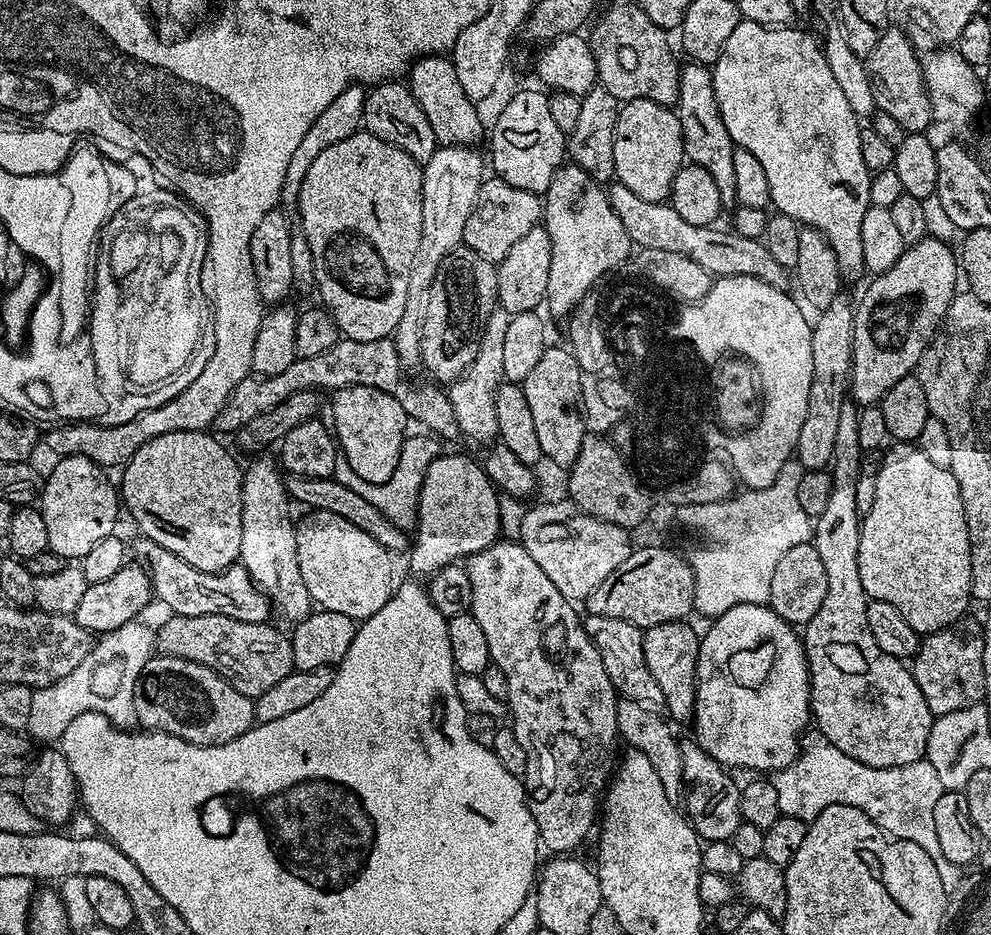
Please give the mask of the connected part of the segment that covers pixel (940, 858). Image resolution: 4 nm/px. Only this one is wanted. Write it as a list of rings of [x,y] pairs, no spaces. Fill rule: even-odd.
[[[815,739],[803,745],[793,764],[771,777],[774,790],[778,790],[780,815],[811,822],[826,810],[826,806],[854,806],[875,820],[889,836],[922,846],[922,850],[930,854],[934,866],[938,866],[938,878],[942,878],[944,891],[959,893],[962,888],[961,865],[945,858],[938,847],[938,833],[934,830],[934,805],[946,790],[942,782],[938,782],[938,774],[928,759],[897,768],[875,768],[842,754],[842,750],[829,740]]]

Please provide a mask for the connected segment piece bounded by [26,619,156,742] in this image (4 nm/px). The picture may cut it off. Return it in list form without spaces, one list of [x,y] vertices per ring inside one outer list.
[[[139,619],[118,626],[118,630],[103,633],[93,643],[90,654],[66,674],[45,688],[37,688],[32,693],[30,702],[30,722],[26,729],[33,741],[59,741],[64,728],[78,718],[78,714],[97,712],[105,716],[115,728],[132,730],[137,727],[136,719],[136,684],[140,672],[148,659],[156,652],[156,633],[150,627],[140,624]]]

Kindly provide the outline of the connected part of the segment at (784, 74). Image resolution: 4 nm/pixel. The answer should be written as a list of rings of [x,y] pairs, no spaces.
[[[741,18],[726,46],[722,46],[722,54],[711,65],[714,98],[718,98],[718,110],[733,145],[750,150],[761,163],[766,182],[770,182],[771,207],[824,235],[834,250],[834,258],[838,258],[841,281],[848,282],[866,272],[862,258],[862,217],[872,203],[872,173],[866,162],[862,162],[862,120],[850,110],[850,102],[842,95],[817,37],[815,40],[810,33],[796,27],[767,28]]]

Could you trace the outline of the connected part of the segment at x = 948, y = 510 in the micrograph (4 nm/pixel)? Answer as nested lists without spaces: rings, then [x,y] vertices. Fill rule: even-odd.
[[[912,442],[893,443],[884,454],[884,461],[880,460],[878,464],[874,506],[863,513],[860,521],[858,578],[862,578],[862,590],[869,600],[890,602],[916,632],[937,632],[965,615],[972,600],[970,534],[958,478],[954,478],[951,468],[934,466],[934,462],[930,462],[930,458],[926,458]]]

